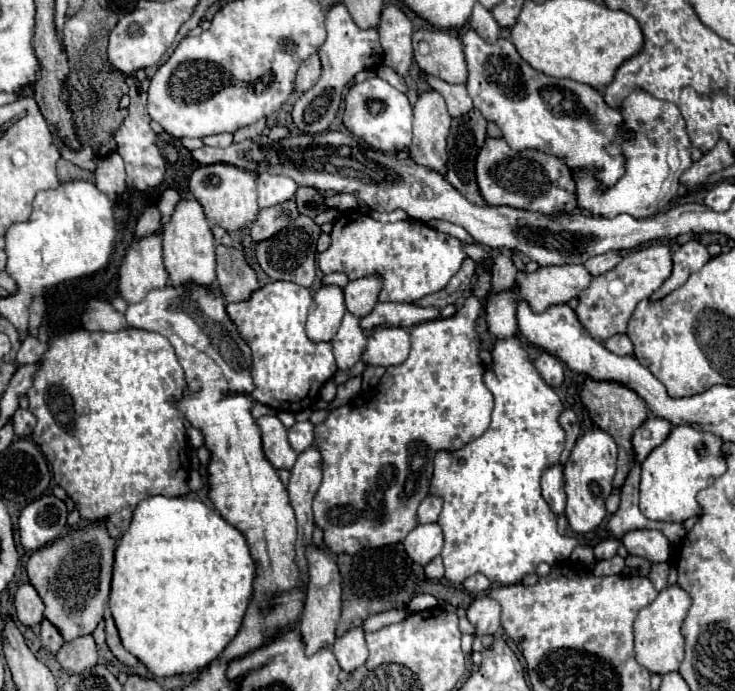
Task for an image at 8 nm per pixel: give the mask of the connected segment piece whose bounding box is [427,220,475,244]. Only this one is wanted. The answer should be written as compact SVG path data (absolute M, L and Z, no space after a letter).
M431 220L427 223L430 227L458 238L460 241L474 244L475 240L462 227L443 220Z

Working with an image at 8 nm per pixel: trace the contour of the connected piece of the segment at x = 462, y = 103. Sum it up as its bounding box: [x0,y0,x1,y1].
[420,72,472,118]

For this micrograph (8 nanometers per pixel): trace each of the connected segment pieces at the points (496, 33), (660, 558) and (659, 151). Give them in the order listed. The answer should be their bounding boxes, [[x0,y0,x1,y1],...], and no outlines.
[[470,4,500,42],[622,530,670,562],[576,90,692,218]]

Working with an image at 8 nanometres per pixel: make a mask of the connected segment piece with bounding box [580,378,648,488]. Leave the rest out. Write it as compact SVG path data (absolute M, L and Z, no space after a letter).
M586 380L582 392L580 392L582 404L588 408L592 420L606 430L616 442L618 442L618 472L614 476L614 488L622 488L632 464L634 464L634 450L632 450L632 432L644 424L648 418L646 402L630 388L616 384L616 382L598 382L598 380Z

